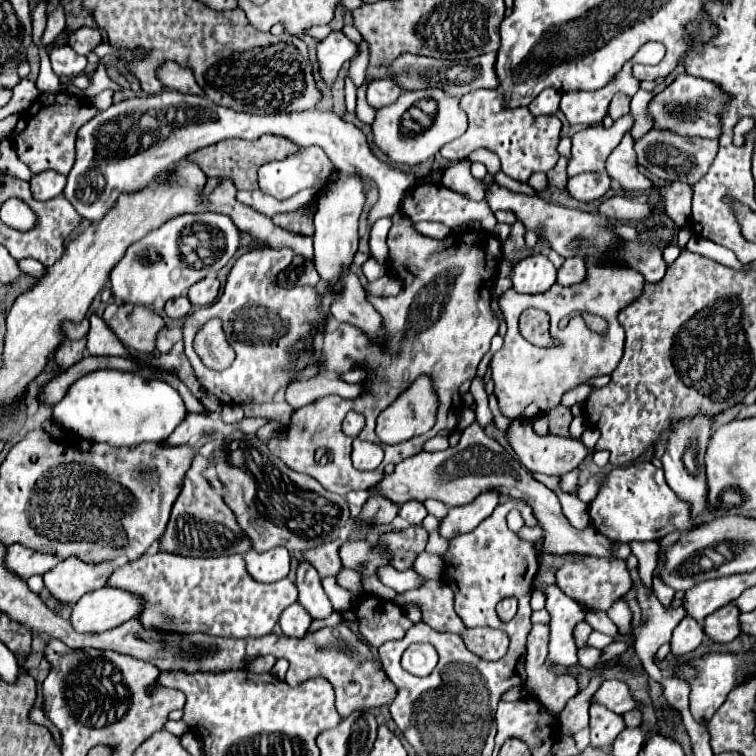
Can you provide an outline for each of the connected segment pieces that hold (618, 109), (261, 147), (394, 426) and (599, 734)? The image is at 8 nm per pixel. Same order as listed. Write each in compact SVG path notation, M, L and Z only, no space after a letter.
M617 93L613 99L611 99L611 105L609 105L609 117L611 119L619 119L623 117L627 111L629 111L629 97L623 95L623 93Z
M263 135L255 141L243 141L243 139L227 139L227 141L219 141L207 149L199 149L195 153L189 153L187 159L189 161L195 161L201 165L203 173L207 177L227 177L233 181L233 185L237 189L247 189L247 191L253 191L257 189L257 171L261 165L269 163L269 161L277 161L277 159L283 159L291 153L297 153L301 147L295 145L293 141L287 141L287 137L273 137L273 135Z
M429 375L417 377L407 391L403 391L377 419L377 437L383 443L403 443L409 441L417 435L427 433L429 429L433 429L435 425L435 417L437 417L437 409L439 409L439 397L435 393L433 387L433 379Z
M591 705L589 715L591 715L589 721L591 747L601 748L605 753L609 753L615 737L625 729L623 717L607 713L607 709L601 705Z

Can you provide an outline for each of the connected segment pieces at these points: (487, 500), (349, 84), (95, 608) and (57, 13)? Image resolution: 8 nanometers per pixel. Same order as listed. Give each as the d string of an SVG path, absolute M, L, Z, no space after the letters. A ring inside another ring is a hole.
M485 491L473 503L467 503L463 507L451 507L445 519L441 519L439 523L439 529L437 529L439 535L443 539L451 539L451 537L457 537L459 533L473 531L485 517L491 515L497 503L499 503L499 493Z
M349 71L345 73L345 103L347 103L347 109L353 113L353 109L355 109L355 83L351 81Z
M103 587L93 593L85 593L73 605L69 621L77 633L103 633L137 617L141 609L143 601L137 595Z
M63 3L57 5L49 17L47 17L47 29L45 29L45 35L41 39L43 47L47 47L49 43L53 43L53 39L65 29L65 9L63 9Z

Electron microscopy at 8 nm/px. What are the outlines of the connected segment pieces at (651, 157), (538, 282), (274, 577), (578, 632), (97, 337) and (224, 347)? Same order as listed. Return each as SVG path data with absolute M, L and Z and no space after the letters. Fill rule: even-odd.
M651 129L647 135L643 135L639 141L635 141L635 151L639 165L643 165L647 171L657 175L659 179L665 179L669 183L681 181L687 185L695 185L701 181L703 175L707 175L707 169L711 167L711 161L715 159L715 153L719 151L717 141L699 139L699 137L679 137L671 131L659 131Z
M533 255L519 261L513 269L513 289L519 293L541 293L555 285L557 269L545 255Z
M275 547L263 553L249 551L245 557L247 573L257 583L275 583L279 579L285 579L289 573L289 551L283 547Z
M581 621L577 627L575 627L575 631L573 631L573 637L575 637L575 641L577 641L577 645L579 647L583 647L585 643L587 643L587 637L589 637L589 633L591 633L593 629L591 629L591 625L587 623L587 621Z
M89 315L91 329L87 333L87 351L91 355L121 355L121 357L137 360L121 345L115 333L105 325L99 315Z
M207 321L195 337L195 351L205 365L231 365L235 359L235 353L221 329L221 321Z

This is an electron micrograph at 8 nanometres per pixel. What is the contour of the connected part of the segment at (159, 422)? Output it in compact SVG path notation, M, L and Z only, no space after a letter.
M97 369L75 381L67 395L53 407L53 421L75 435L107 443L111 447L135 447L145 441L165 441L187 417L181 395L161 379L145 379L141 373Z

